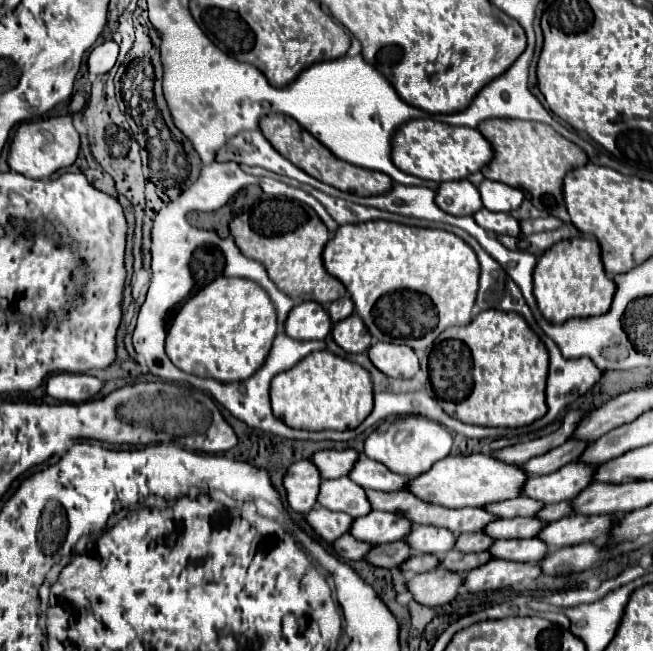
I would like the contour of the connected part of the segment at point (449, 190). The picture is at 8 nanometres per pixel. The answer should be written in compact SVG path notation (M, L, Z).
M454 180L440 184L436 204L452 216L472 216L482 208L478 188L468 180Z

